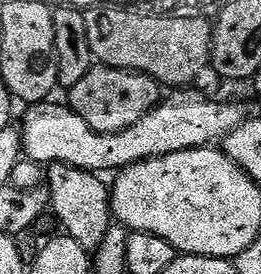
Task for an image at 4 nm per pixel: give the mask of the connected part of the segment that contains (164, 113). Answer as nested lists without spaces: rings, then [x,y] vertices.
[[[183,87],[172,93],[175,94],[168,101],[166,98],[156,105],[136,125],[117,133],[93,131],[70,104],[58,105],[55,99],[28,104],[27,114],[21,120],[23,157],[44,167],[68,165],[84,169],[86,173],[99,173],[103,169],[118,171],[177,151],[214,146],[245,119],[241,106],[231,101],[214,101],[198,93],[195,87]]]

